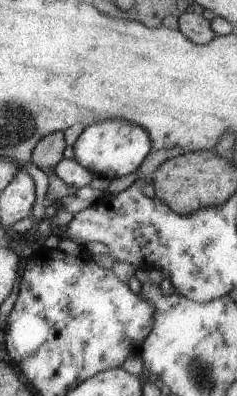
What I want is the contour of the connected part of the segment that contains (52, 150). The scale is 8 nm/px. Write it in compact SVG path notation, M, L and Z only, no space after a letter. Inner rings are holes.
M54 131L37 141L30 159L45 175L49 175L55 164L61 161L65 146L63 131Z

